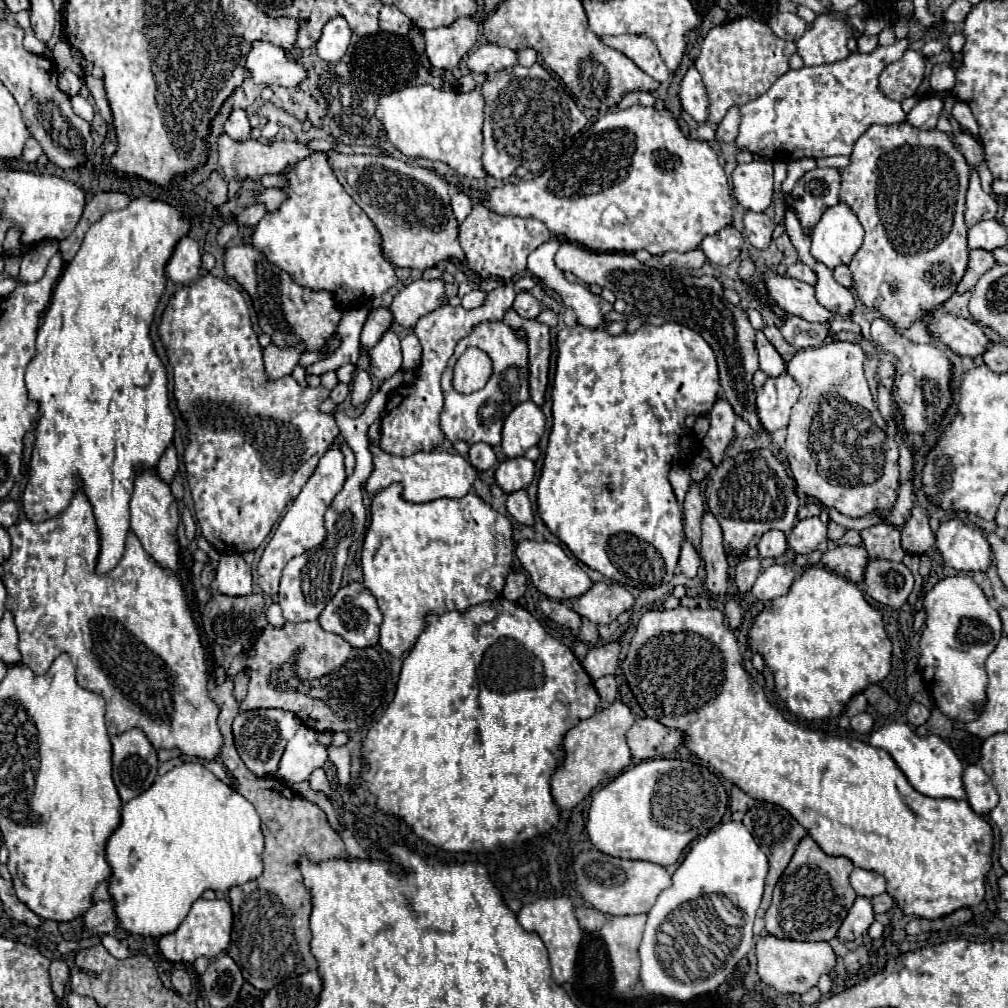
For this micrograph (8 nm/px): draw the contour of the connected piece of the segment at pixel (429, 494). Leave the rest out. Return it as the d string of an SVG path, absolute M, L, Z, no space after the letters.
M370 440L370 454L372 454L372 474L364 482L364 488L370 494L376 494L390 484L398 482L402 484L402 498L406 502L430 502L436 498L462 498L468 494L472 482L476 480L478 472L470 466L468 460L464 460L460 454L448 454L448 452L416 452L412 456L392 456L380 450Z

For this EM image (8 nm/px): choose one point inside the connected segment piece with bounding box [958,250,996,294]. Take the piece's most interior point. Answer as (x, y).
(980, 260)

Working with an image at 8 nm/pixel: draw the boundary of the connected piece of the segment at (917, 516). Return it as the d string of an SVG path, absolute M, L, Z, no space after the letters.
M916 500L910 518L902 526L896 526L896 530L900 532L902 548L908 554L926 554L934 546L934 532L928 524L928 512Z

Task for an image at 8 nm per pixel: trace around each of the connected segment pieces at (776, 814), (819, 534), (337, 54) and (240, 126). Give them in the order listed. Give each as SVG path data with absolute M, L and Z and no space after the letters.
M756 802L744 816L744 826L750 830L750 834L754 836L756 844L762 848L762 852L768 856L768 862L770 862L770 872L768 872L768 878L766 878L766 890L764 890L764 898L762 898L762 904L758 908L758 916L756 916L756 922L754 922L754 936L762 936L764 934L764 914L770 906L770 900L772 900L772 890L778 882L778 878L782 876L782 872L786 870L798 842L808 834L784 808L776 806L776 804L768 804L768 802Z
M820 518L800 520L788 534L788 546L796 554L814 552L822 540L826 540L826 526L820 522Z
M342 16L332 18L324 26L322 36L316 42L318 56L322 60L326 60L326 62L338 62L338 60L342 60L342 56L346 54L346 50L350 46L350 36L352 36L352 32L350 32L346 20L342 20Z
M234 110L228 118L228 122L224 124L224 130L236 142L250 140L250 122L246 118L246 112L244 110Z

